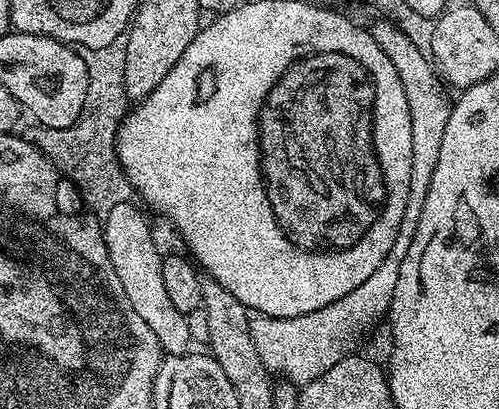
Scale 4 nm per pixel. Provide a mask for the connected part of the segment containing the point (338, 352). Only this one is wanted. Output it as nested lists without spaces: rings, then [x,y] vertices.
[[[376,20],[369,26],[373,40],[389,56],[389,64],[401,76],[401,88],[405,88],[405,100],[409,104],[409,124],[413,128],[413,164],[409,172],[409,200],[405,200],[405,216],[401,216],[401,228],[397,228],[397,240],[393,240],[393,248],[385,260],[381,260],[377,272],[353,288],[341,300],[333,300],[333,304],[325,304],[325,308],[317,308],[317,312],[305,312],[305,316],[289,316],[288,318],[269,318],[255,316],[251,318],[251,335],[253,344],[257,344],[257,352],[265,368],[280,379],[303,387],[305,383],[317,380],[321,372],[329,372],[337,360],[356,353],[359,341],[378,324],[388,317],[393,300],[393,291],[397,288],[397,279],[401,277],[401,264],[405,264],[405,256],[409,256],[409,244],[413,244],[413,236],[417,232],[417,224],[421,220],[421,208],[425,208],[425,196],[429,196],[429,180],[433,180],[433,168],[437,168],[437,156],[441,153],[441,140],[445,136],[445,124],[449,124],[452,95],[448,87],[435,69],[432,59],[421,56],[421,51],[391,22]]]

